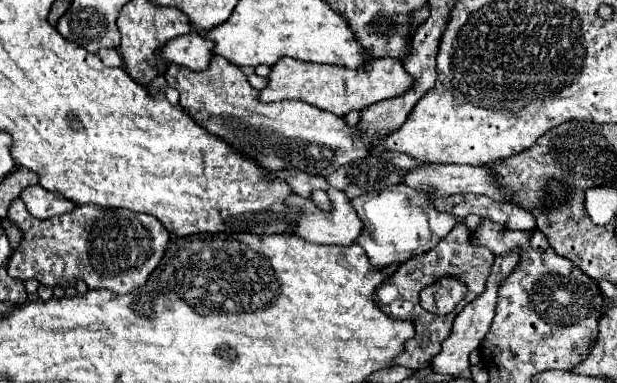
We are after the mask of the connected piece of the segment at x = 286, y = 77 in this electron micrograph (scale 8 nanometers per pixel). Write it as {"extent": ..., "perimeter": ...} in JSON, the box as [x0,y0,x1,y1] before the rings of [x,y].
{"extent":[259,58,413,116],"perimeter":[[[279,58],[271,66],[271,74],[267,78],[267,86],[259,90],[261,102],[279,102],[279,100],[303,100],[321,110],[333,112],[337,116],[345,116],[351,110],[363,110],[373,102],[393,98],[405,92],[413,84],[413,78],[405,74],[399,58],[379,58],[373,60],[367,70],[349,70],[345,66],[333,64],[315,64],[303,62],[297,58]]]}

